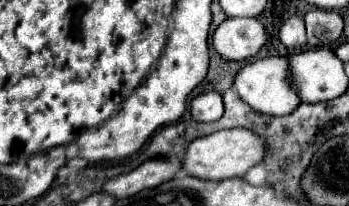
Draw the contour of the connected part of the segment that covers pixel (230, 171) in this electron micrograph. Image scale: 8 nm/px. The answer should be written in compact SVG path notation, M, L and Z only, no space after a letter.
M233 128L193 140L183 156L183 168L187 174L197 176L201 180L225 180L235 176L241 178L251 166L259 164L263 156L265 156L265 142L257 134L249 132L247 128Z

